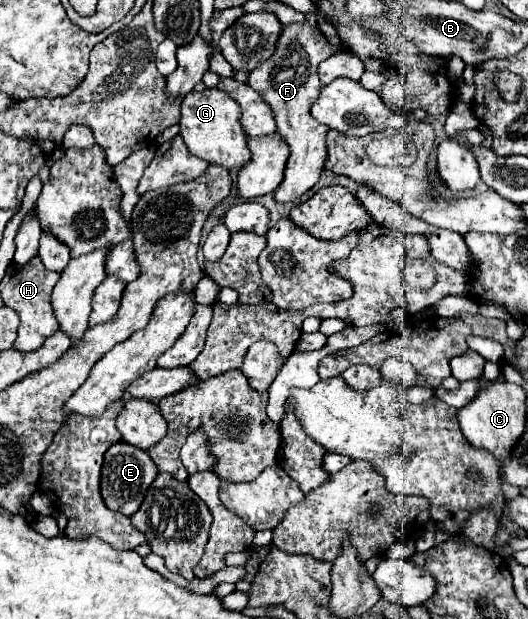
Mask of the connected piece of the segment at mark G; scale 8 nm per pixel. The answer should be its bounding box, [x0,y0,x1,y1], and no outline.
[181,90,251,170]

